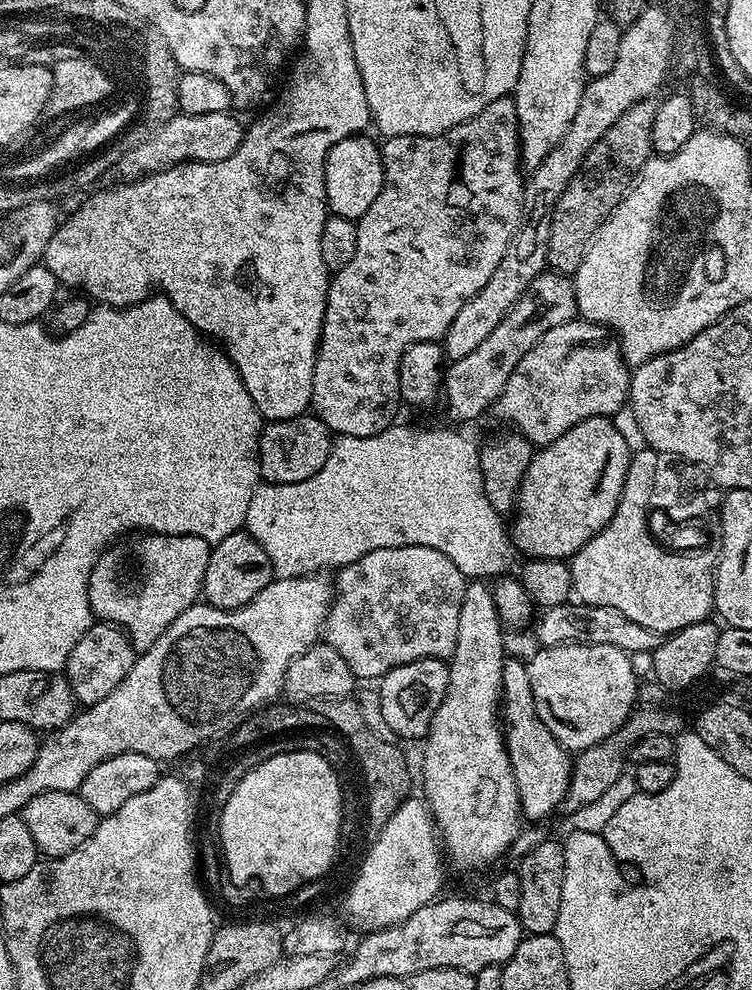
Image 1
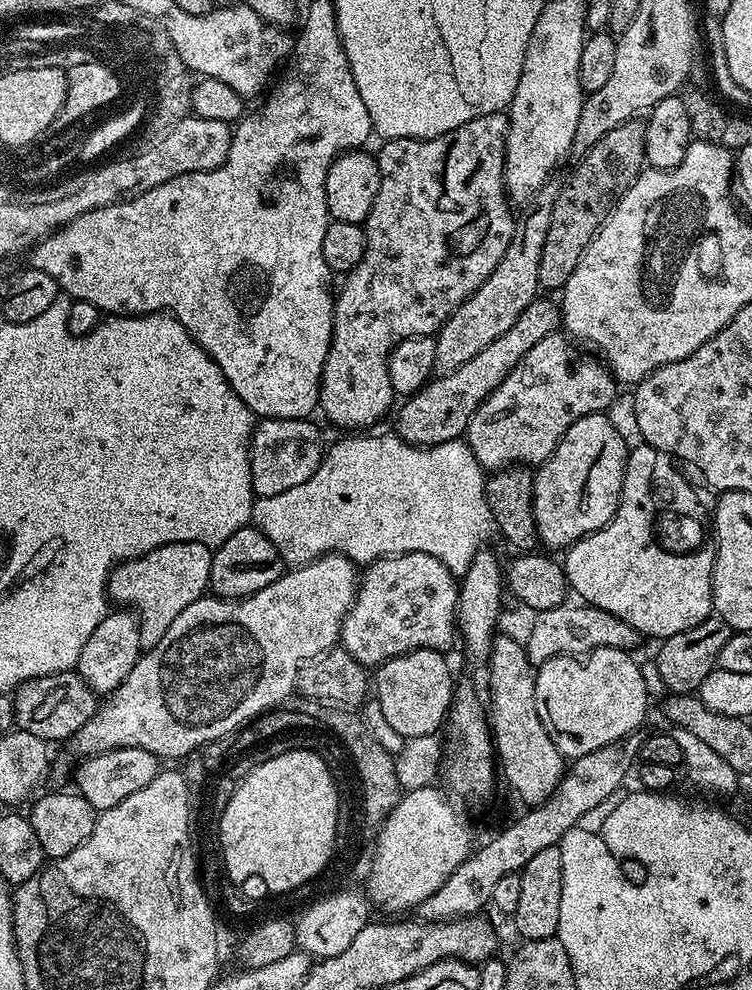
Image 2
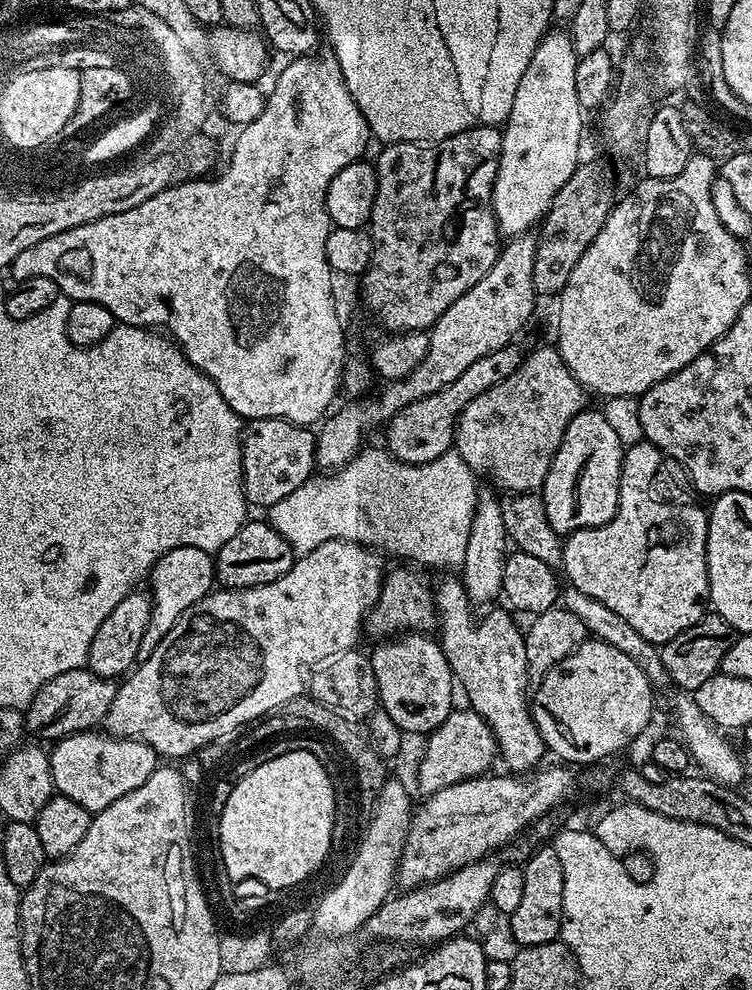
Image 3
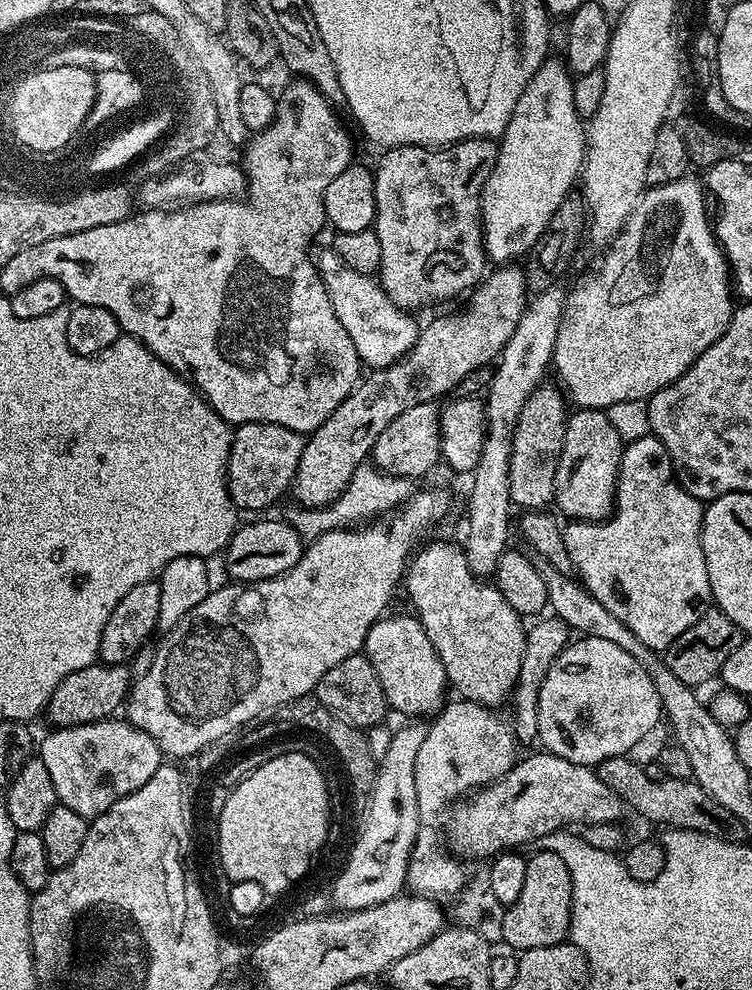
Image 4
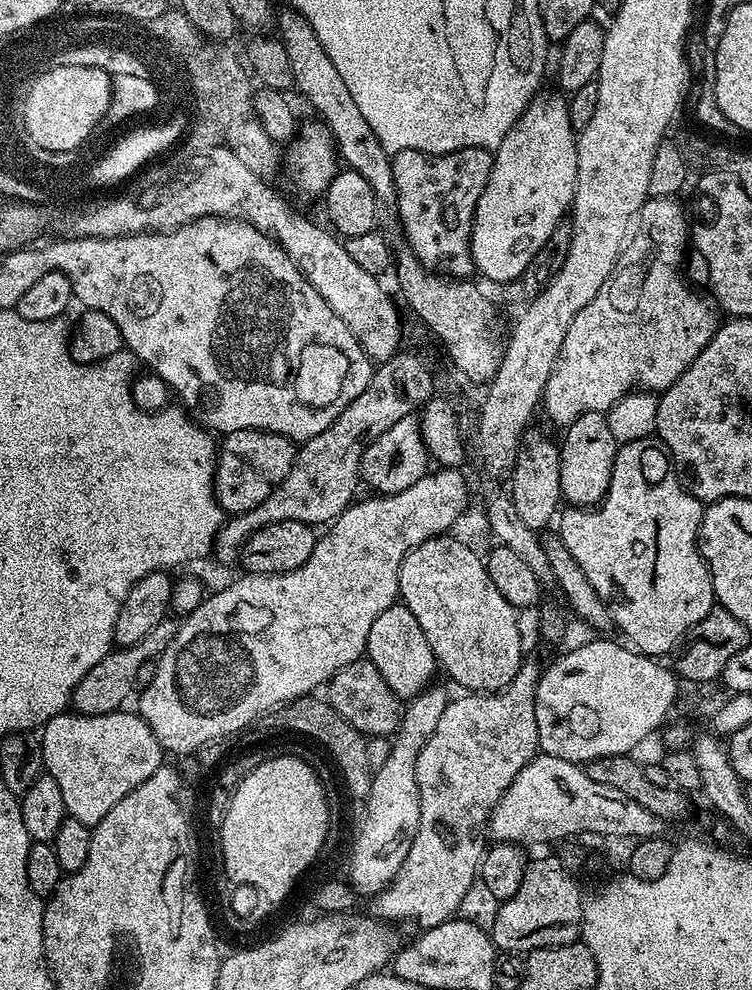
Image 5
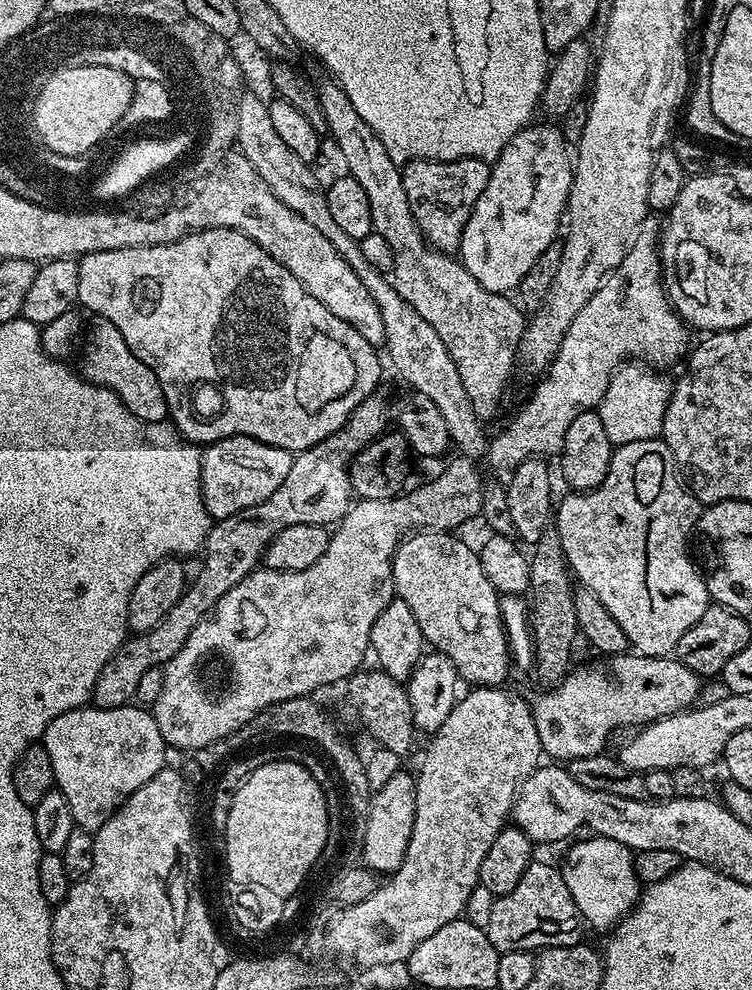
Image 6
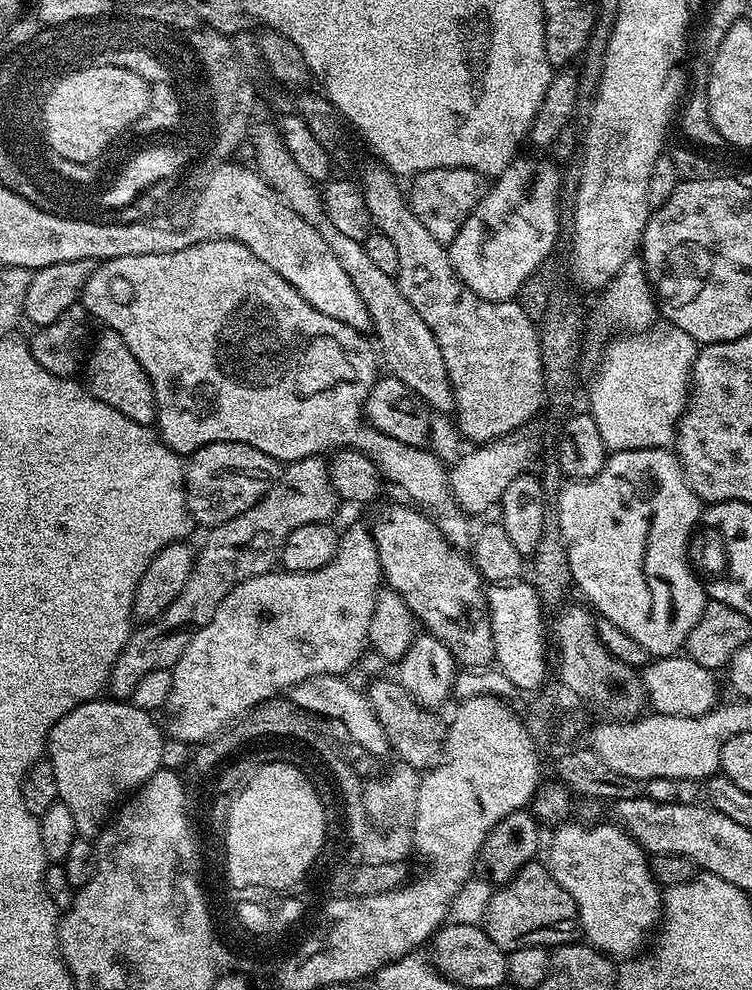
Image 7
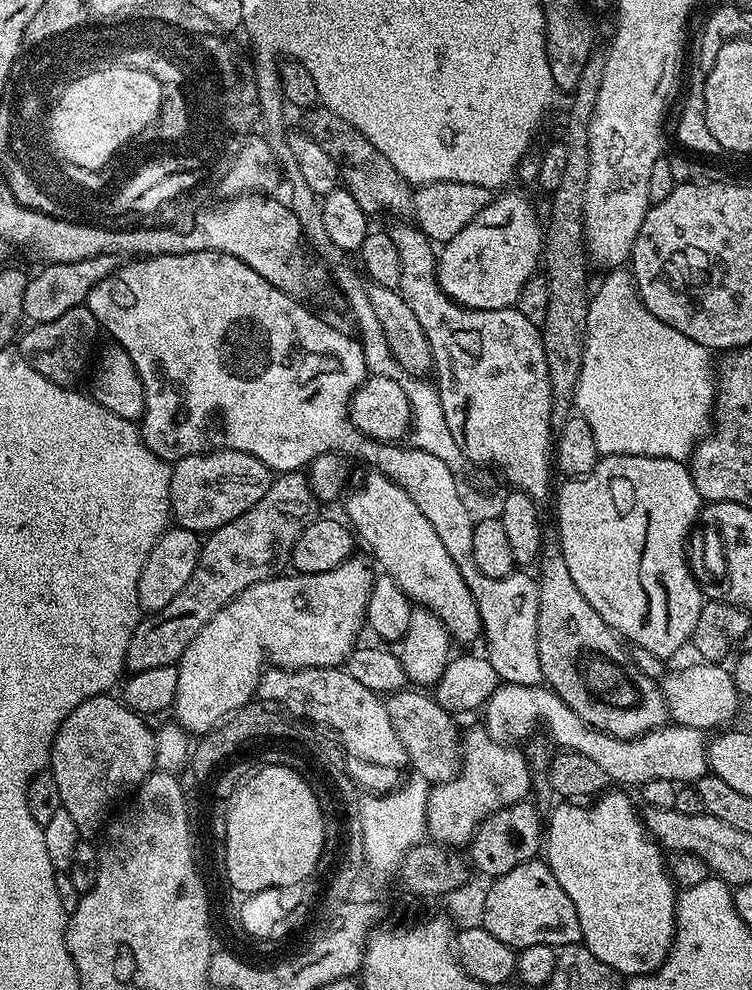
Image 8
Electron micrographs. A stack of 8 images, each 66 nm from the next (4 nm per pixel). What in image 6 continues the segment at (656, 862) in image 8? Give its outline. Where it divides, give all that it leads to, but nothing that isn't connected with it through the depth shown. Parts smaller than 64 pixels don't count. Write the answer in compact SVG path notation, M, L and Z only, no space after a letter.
M595 835L590 841L578 841L571 845L572 849L564 856L564 864L559 865L562 878L566 882L566 890L570 890L570 898L578 906L584 916L585 925L597 928L607 933L615 929L618 921L639 900L642 891L640 879L636 877L636 862L632 849L622 846L622 842L614 842L605 836Z

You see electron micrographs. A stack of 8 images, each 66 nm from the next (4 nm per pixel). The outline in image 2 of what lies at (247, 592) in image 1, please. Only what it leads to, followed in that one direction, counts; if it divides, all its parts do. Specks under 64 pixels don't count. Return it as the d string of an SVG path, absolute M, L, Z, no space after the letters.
M245 526L230 534L230 538L213 551L208 586L211 595L219 599L243 600L245 596L270 586L270 582L284 575L285 571L284 559L263 532L255 526Z

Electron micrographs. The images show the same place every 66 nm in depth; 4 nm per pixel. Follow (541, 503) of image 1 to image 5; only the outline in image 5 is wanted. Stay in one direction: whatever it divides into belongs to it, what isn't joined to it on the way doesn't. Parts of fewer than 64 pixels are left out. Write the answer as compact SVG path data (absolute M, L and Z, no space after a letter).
M602 412L582 414L573 424L563 429L562 436L564 445L561 443L558 448L561 497L569 505L578 508L587 509L599 505L610 486L618 447L614 434L610 434L607 415Z

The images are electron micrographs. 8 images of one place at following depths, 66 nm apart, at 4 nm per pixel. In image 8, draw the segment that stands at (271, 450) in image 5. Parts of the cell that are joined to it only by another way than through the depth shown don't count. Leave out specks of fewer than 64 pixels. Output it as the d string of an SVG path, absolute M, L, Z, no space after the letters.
M225 448L182 458L171 465L171 470L170 498L168 499L172 507L171 519L179 527L197 534L215 532L217 528L226 526L226 522L234 522L234 518L246 514L246 510L250 510L250 506L254 506L254 502L258 502L258 498L262 498L262 494L270 490L274 479L270 469L258 458L245 452Z

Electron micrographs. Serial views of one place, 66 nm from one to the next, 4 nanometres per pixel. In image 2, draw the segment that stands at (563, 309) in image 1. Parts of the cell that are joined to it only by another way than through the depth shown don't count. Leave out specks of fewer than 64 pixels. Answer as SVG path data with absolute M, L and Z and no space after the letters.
M537 298L518 314L518 322L502 334L502 338L494 338L486 350L479 354L474 354L470 362L462 362L453 372L445 372L437 375L428 381L419 392L413 396L407 397L404 404L395 413L396 428L395 435L406 441L408 444L414 444L417 448L429 448L442 442L459 440L468 431L468 423L478 410L481 402L492 393L500 383L518 366L520 359L534 346L534 342L542 342L542 338L553 335L561 323L562 317L560 309L555 303L551 304L548 300Z

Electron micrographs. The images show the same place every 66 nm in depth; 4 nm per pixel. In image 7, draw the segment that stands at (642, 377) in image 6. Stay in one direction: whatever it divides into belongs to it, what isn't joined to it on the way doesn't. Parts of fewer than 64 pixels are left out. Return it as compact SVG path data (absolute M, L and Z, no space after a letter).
M653 326L647 332L639 334L617 335L615 337L617 340L604 352L604 361L600 364L600 373L597 374L596 381L593 382L592 389L588 392L589 406L587 405L587 407L590 409L590 415L594 418L594 422L598 422L598 434L602 434L602 442L609 453L621 452L622 450L638 450L639 448L668 448L675 441L676 425L679 424L680 415L684 413L688 406L690 385L692 383L692 367L696 361L698 345L694 338L690 338L690 334L686 334L682 330L671 326L660 327Z

